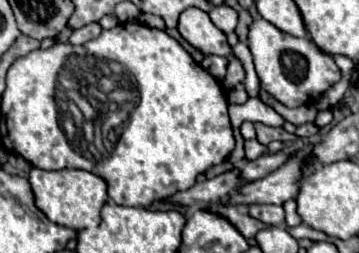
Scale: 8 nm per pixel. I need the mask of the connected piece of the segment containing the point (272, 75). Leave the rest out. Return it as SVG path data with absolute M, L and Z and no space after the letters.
M258 18L250 24L248 48L254 56L260 86L288 108L308 104L314 98L318 100L332 84L336 84L342 78L342 72L336 66L334 58L330 54L320 52L308 36L296 38L292 34L286 34L264 18Z

